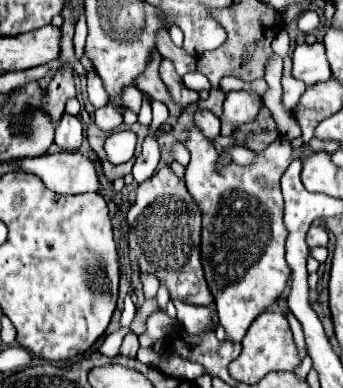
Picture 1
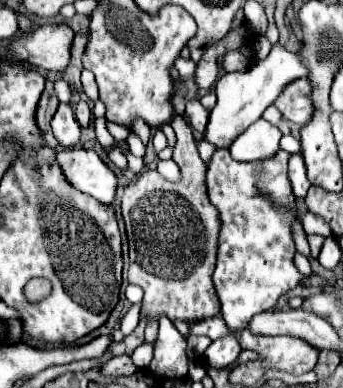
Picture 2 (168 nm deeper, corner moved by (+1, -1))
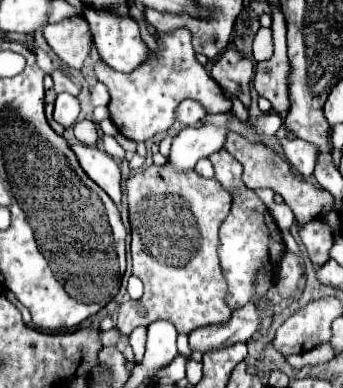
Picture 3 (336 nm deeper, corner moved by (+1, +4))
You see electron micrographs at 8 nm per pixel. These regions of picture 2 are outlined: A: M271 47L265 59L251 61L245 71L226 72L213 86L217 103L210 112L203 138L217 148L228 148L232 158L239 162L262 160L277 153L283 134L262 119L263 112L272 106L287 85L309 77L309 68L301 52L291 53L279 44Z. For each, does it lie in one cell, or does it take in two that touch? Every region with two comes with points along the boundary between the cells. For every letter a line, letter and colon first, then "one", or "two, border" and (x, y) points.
A: two, border (261, 118), (253, 122), (228, 148)

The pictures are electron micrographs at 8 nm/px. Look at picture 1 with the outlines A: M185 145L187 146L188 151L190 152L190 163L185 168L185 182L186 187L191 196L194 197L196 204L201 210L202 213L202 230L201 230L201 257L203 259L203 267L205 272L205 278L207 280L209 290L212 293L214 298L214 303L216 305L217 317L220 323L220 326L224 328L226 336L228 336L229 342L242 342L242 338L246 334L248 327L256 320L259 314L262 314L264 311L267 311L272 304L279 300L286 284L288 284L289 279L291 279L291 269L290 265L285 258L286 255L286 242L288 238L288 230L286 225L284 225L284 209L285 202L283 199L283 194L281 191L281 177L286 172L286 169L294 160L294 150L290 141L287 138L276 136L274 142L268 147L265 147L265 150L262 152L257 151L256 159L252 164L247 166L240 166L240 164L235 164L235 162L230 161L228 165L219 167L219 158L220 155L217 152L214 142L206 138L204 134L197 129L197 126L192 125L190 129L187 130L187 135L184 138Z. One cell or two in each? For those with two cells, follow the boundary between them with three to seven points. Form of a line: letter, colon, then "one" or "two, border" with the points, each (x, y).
A: one

